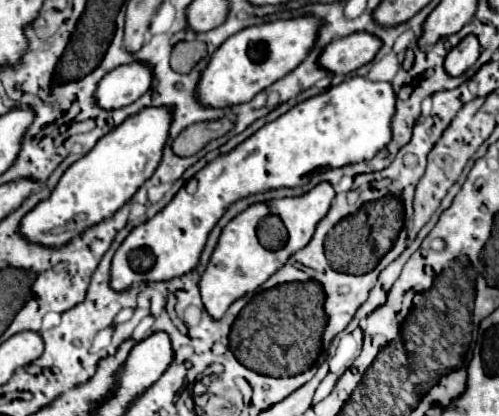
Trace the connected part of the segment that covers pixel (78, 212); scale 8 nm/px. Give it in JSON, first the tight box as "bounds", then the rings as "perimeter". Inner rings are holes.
{"bounds":[19,108,169,248],"perimeter":[[[145,108],[105,134],[89,154],[65,170],[51,196],[41,200],[23,216],[19,222],[19,232],[23,238],[45,248],[63,248],[63,244],[79,236],[83,230],[103,222],[105,218],[111,218],[123,204],[131,200],[131,196],[159,166],[169,124],[169,108]]]}

